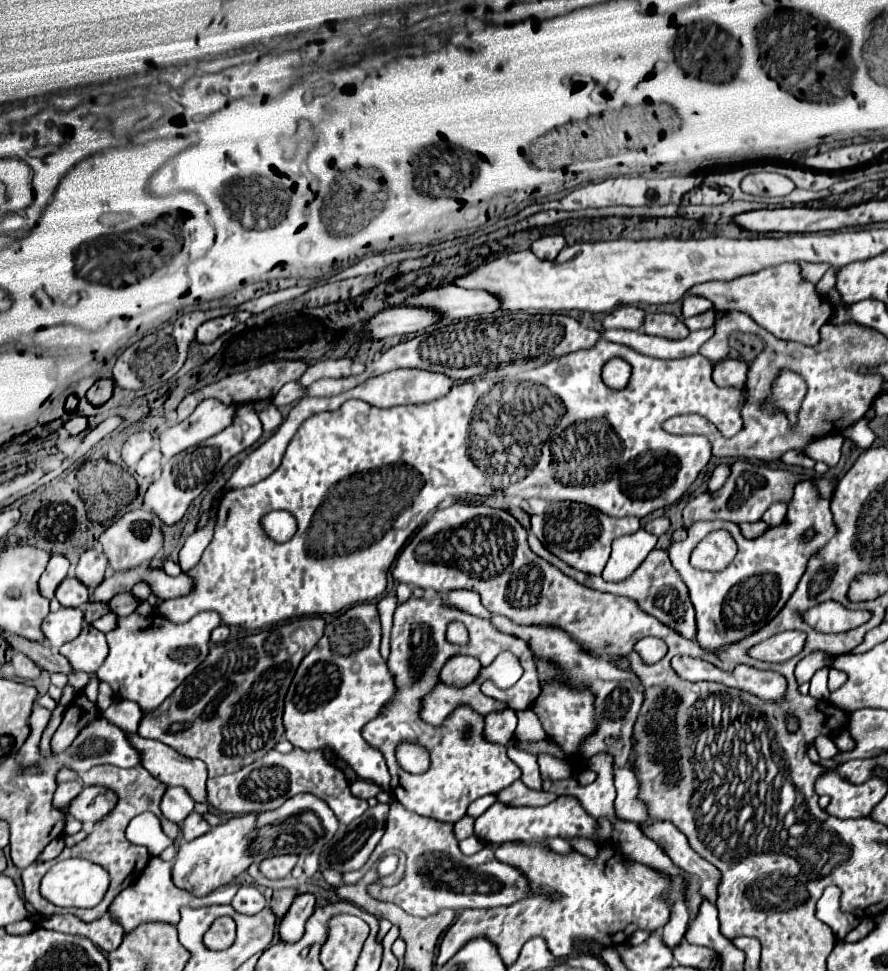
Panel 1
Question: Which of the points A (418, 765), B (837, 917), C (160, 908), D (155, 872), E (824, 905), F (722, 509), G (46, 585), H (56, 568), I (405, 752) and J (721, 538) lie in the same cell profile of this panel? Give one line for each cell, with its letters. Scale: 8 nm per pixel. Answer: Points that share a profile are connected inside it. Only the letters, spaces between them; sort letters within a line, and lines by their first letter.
A I
B E
C D
F
G H
J

